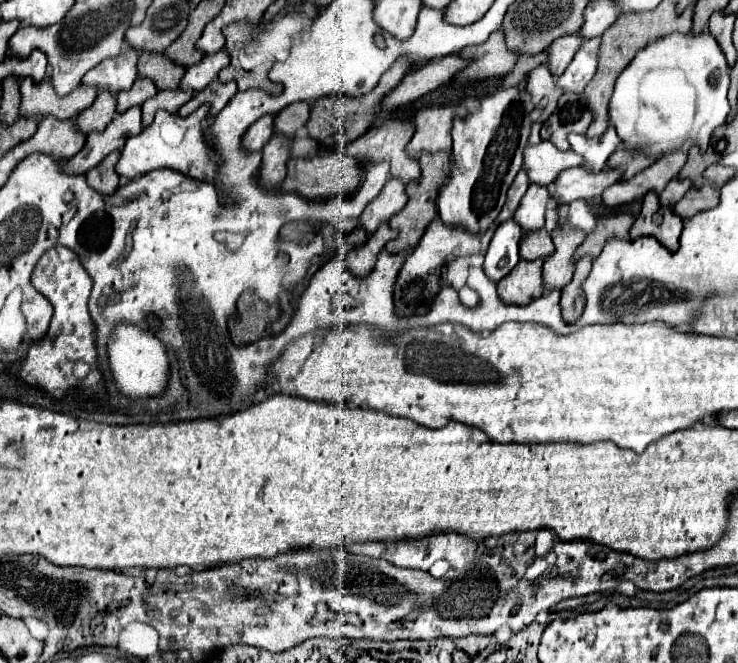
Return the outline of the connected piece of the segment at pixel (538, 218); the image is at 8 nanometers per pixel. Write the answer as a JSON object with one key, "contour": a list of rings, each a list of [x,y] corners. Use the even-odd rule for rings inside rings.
{"contour":[[[530,185],[514,217],[514,221],[522,227],[522,231],[528,233],[544,227],[546,203],[548,203],[548,189],[542,185]]]}

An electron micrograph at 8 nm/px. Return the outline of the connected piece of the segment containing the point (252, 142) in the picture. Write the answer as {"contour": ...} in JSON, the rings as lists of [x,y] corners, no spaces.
{"contour":[[[266,115],[260,117],[252,127],[248,127],[248,131],[242,137],[242,149],[246,153],[256,153],[266,145],[270,137],[272,137],[272,115]]]}

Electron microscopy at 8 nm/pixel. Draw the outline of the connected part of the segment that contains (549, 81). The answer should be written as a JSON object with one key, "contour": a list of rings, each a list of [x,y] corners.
{"contour":[[[546,65],[536,67],[528,75],[526,91],[534,103],[534,111],[530,113],[530,121],[532,123],[536,123],[536,121],[544,123],[550,117],[552,109],[556,109],[556,101],[562,95],[560,89],[556,89],[556,79],[550,75]]]}

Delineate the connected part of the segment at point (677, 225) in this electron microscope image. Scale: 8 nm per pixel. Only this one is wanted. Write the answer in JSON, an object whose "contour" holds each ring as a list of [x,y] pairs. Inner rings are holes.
{"contour":[[[648,193],[642,201],[642,211],[630,229],[630,239],[638,237],[654,237],[668,251],[676,253],[678,237],[682,231],[682,219],[672,213],[672,209],[660,209],[658,195]]]}

